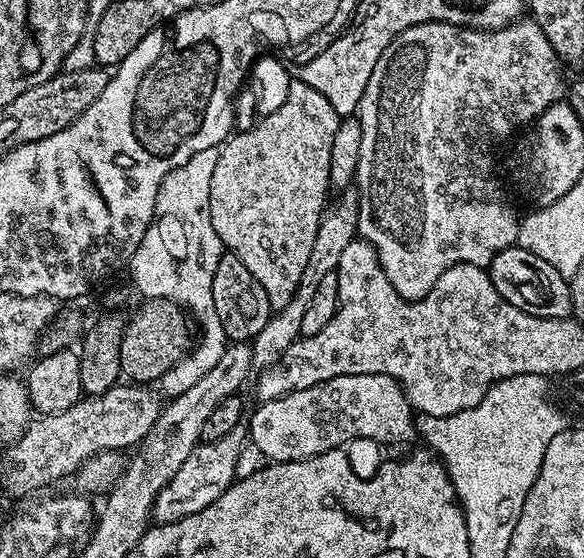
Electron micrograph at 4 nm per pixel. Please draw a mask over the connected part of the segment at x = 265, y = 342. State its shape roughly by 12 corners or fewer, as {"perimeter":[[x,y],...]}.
{"perimeter":[[345,191],[321,218],[287,307],[251,342],[267,369],[301,336],[319,282],[358,236],[358,194]]}

